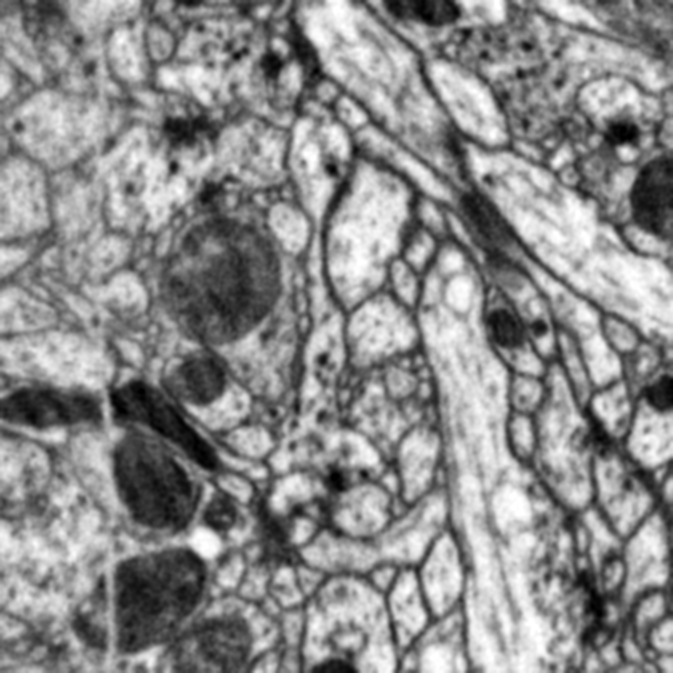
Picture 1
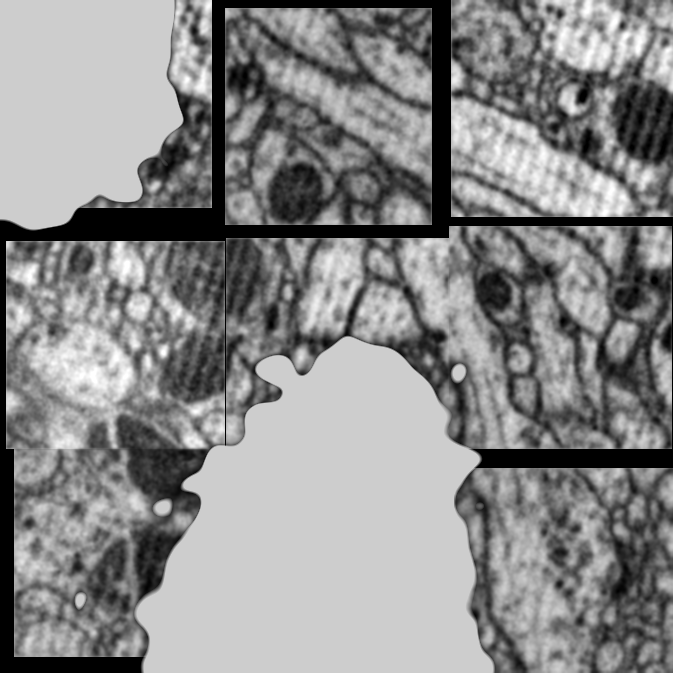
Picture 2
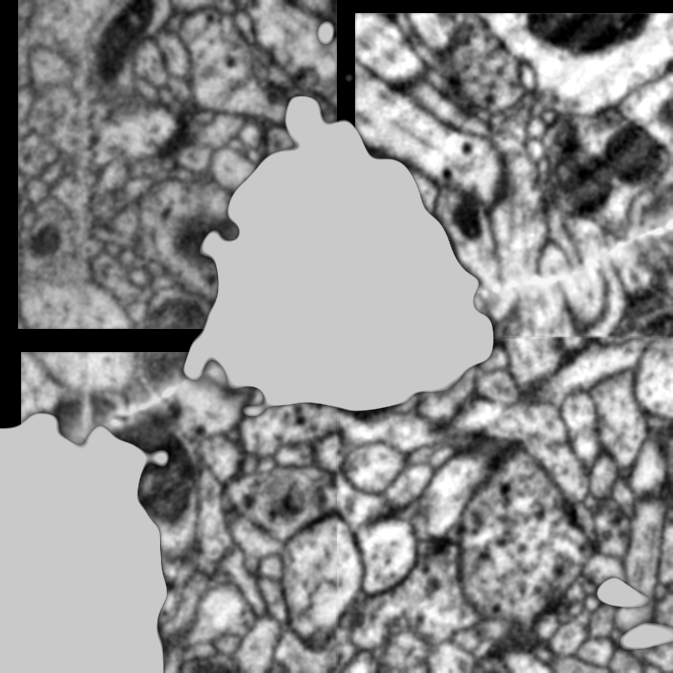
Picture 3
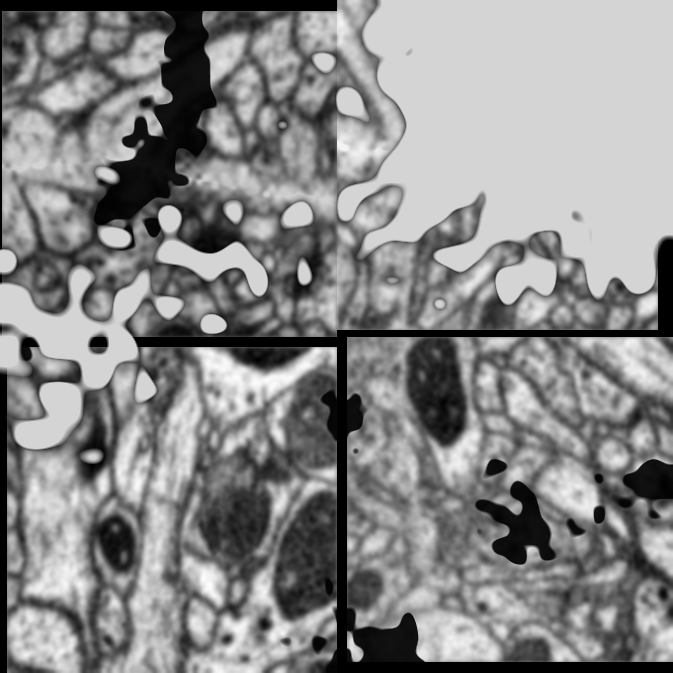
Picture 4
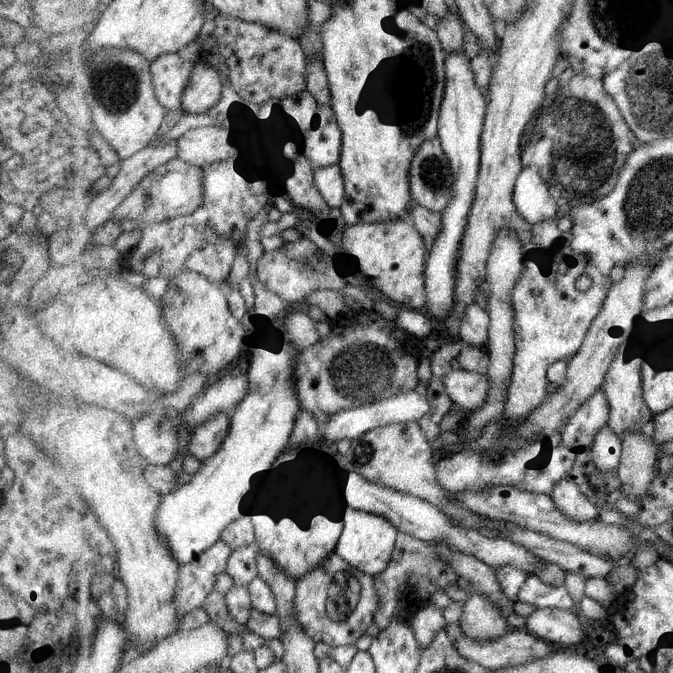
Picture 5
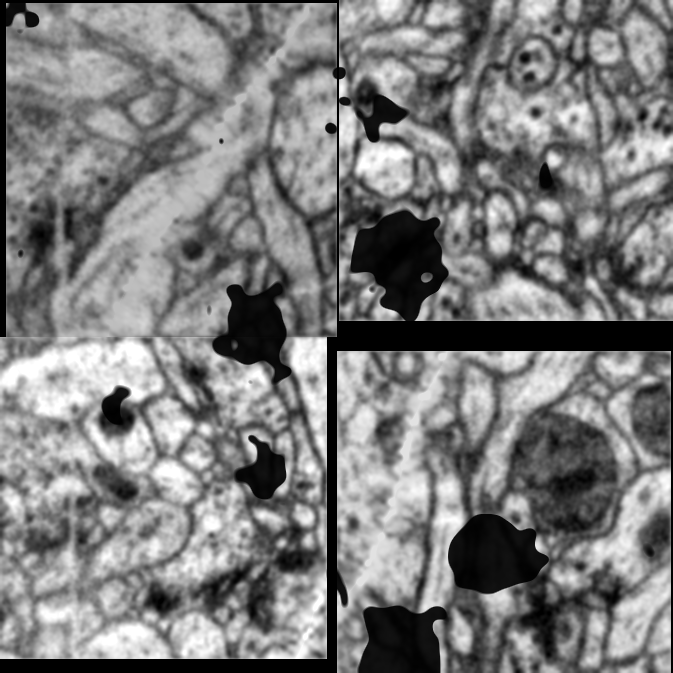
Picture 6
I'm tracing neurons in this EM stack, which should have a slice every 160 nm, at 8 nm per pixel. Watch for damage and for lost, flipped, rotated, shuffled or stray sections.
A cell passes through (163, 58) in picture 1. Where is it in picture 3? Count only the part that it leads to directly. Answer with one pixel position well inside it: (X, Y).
(179, 62)

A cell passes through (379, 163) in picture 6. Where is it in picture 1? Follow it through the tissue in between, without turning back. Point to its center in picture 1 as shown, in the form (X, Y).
(410, 615)

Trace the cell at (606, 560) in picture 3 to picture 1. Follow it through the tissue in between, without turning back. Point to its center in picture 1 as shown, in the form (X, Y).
(668, 638)

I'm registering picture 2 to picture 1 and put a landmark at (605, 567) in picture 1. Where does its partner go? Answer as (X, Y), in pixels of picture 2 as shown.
(636, 535)

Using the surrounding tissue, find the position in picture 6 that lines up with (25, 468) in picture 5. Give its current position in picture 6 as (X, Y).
(19, 130)

